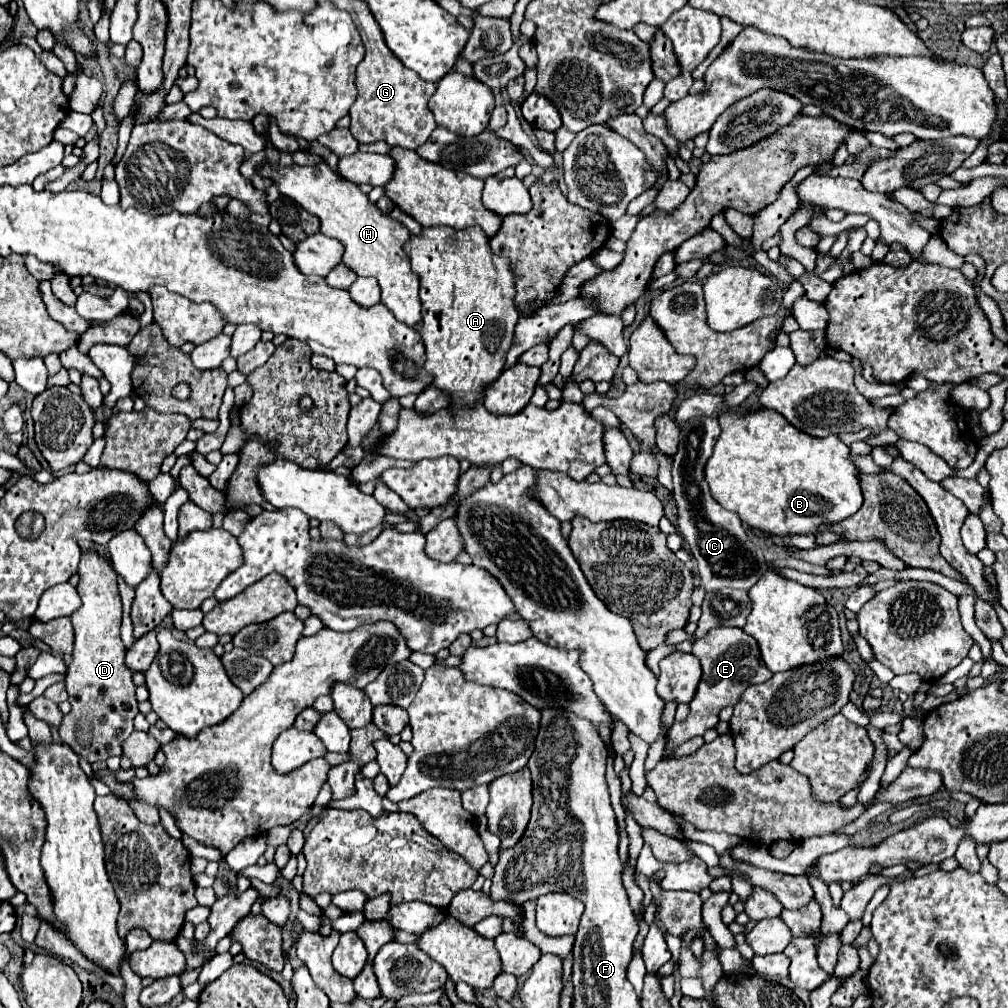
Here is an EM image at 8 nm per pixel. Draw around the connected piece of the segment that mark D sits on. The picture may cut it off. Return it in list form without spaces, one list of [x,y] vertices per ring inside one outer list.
[[[83,552],[77,574],[77,592],[83,604],[71,614],[75,628],[75,648],[65,676],[71,712],[63,716],[59,736],[77,754],[85,756],[93,764],[97,760],[107,760],[109,756],[121,756],[121,744],[133,732],[133,718],[137,716],[139,708],[133,672],[131,668],[125,668],[127,648],[119,634],[123,604],[113,564],[103,554]]]

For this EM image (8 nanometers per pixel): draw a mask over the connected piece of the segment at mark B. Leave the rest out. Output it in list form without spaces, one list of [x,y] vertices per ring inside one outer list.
[[[761,410],[739,416],[735,412],[727,412],[719,416],[721,436],[713,448],[713,456],[707,462],[705,476],[713,498],[731,512],[737,512],[739,518],[751,528],[775,534],[817,534],[821,526],[839,524],[841,520],[855,514],[863,504],[859,468],[851,460],[851,450],[837,436],[815,438],[809,434],[801,434],[793,428],[779,412]]]

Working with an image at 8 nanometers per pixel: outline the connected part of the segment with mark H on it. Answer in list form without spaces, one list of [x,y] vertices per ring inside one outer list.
[[[263,162],[261,174],[275,180],[281,194],[293,198],[301,208],[315,214],[321,220],[321,232],[337,238],[345,246],[343,262],[357,272],[357,276],[375,276],[381,286],[381,302],[393,312],[393,316],[415,326],[421,320],[421,298],[419,298],[419,276],[411,272],[405,244],[409,242],[409,230],[391,216],[377,212],[377,206],[359,190],[357,184],[341,180],[327,164],[317,166],[291,166],[271,168]]]

